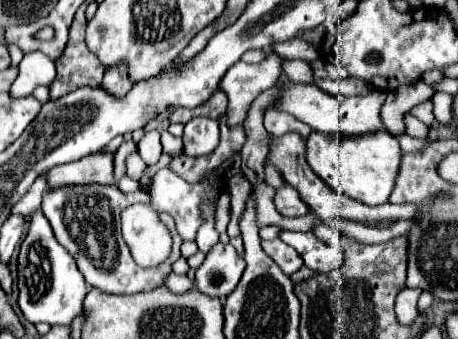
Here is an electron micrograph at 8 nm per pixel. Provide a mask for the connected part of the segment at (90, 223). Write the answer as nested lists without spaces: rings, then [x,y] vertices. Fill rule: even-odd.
[[[69,186],[69,188],[59,188],[51,190],[43,196],[41,212],[45,212],[45,218],[49,220],[53,234],[57,236],[57,242],[67,248],[67,252],[75,258],[81,274],[85,276],[85,282],[93,288],[99,288],[101,292],[107,294],[137,294],[137,292],[147,292],[153,288],[163,286],[165,276],[171,272],[171,264],[181,256],[180,246],[181,236],[177,236],[174,219],[167,213],[162,212],[162,220],[167,224],[173,236],[173,252],[171,256],[159,266],[151,270],[139,268],[131,254],[129,248],[125,246],[121,238],[121,222],[119,214],[123,208],[131,204],[149,204],[149,192],[145,190],[135,190],[131,194],[123,194],[117,186]]]

